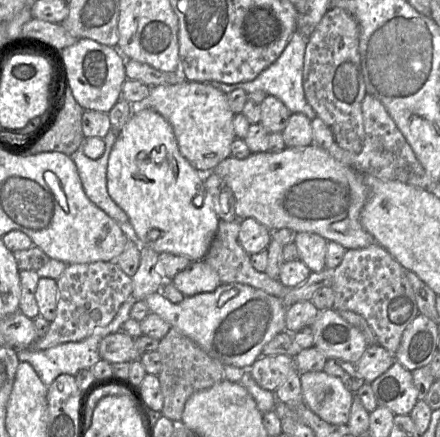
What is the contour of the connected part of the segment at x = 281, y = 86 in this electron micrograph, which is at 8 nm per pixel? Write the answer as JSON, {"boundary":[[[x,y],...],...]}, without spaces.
{"boundary":[[[295,32],[280,57],[252,81],[240,82],[237,84],[225,84],[217,81],[202,83],[209,83],[211,86],[221,90],[226,95],[236,89],[242,89],[247,93],[263,91],[267,95],[275,96],[282,101],[292,114],[304,114],[312,122],[317,115],[308,104],[303,90],[304,56],[309,38],[310,37],[306,37],[299,32]]]}

